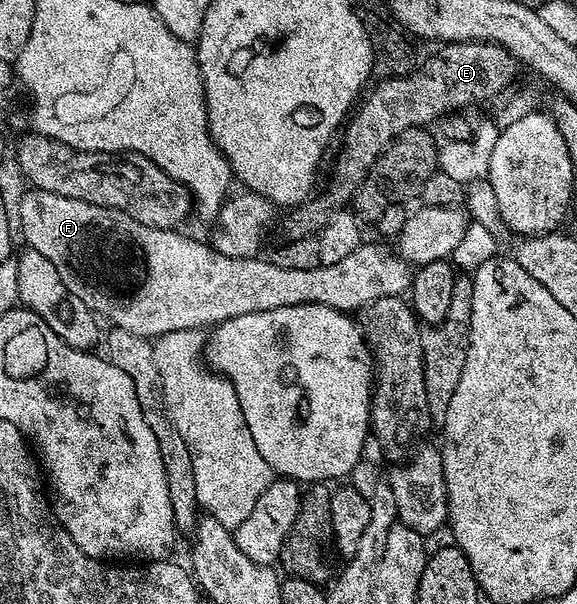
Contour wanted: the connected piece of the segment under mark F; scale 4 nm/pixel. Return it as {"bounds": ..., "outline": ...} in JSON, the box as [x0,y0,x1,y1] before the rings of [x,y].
{"bounds":[21,188,414,338],"outline":[[[42,188],[29,190],[29,193],[21,200],[21,232],[25,235],[26,241],[24,243],[28,247],[39,250],[39,254],[43,254],[43,258],[48,258],[51,262],[55,262],[55,266],[59,270],[59,278],[63,278],[63,286],[67,286],[67,290],[71,290],[71,294],[75,294],[75,298],[80,298],[98,317],[104,318],[106,316],[110,320],[108,322],[110,325],[123,330],[131,330],[131,334],[139,334],[146,338],[156,338],[168,332],[187,330],[188,328],[209,330],[218,324],[235,318],[239,314],[255,314],[259,310],[279,310],[279,306],[318,304],[319,306],[331,306],[340,312],[353,314],[362,308],[366,308],[368,304],[375,302],[379,298],[404,297],[413,285],[414,269],[403,257],[397,255],[392,247],[384,248],[381,244],[363,242],[347,258],[330,264],[321,263],[315,270],[287,270],[284,266],[275,266],[269,263],[268,259],[265,258],[251,260],[247,258],[227,258],[227,254],[219,254],[208,243],[200,244],[199,241],[192,240],[189,236],[180,236],[180,231],[167,228],[148,228],[139,222],[135,222],[135,218],[131,218],[125,212],[120,212],[114,208],[95,206],[91,202],[63,198],[63,194],[55,194]]]}

